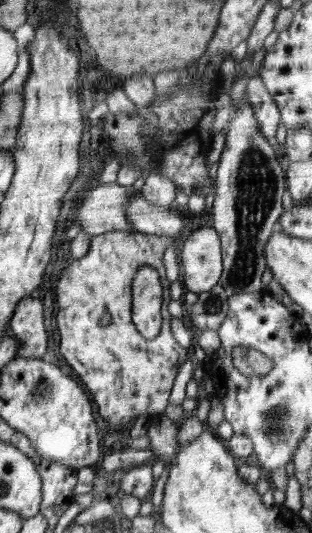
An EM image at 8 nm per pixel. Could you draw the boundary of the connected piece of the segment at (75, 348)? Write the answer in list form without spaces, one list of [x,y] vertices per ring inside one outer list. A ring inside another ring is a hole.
[[[118,230],[94,236],[89,243],[89,250],[79,260],[74,260],[61,275],[57,286],[57,300],[59,314],[57,314],[57,328],[61,334],[61,356],[67,364],[77,372],[81,382],[85,384],[93,402],[97,404],[99,414],[109,424],[111,431],[130,430],[134,422],[147,414],[149,424],[153,423],[165,408],[169,406],[169,398],[173,388],[178,365],[190,358],[191,350],[185,349],[175,341],[171,333],[171,317],[169,304],[170,280],[166,277],[163,253],[167,247],[173,245],[173,236],[161,236],[139,232],[119,232]],[[149,266],[159,273],[163,289],[162,296],[162,330],[153,339],[145,339],[133,323],[132,316],[132,282],[135,273],[142,267]]]

